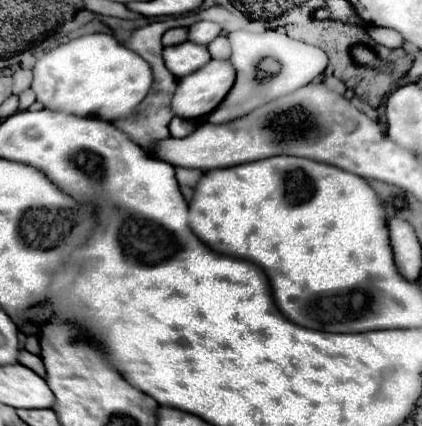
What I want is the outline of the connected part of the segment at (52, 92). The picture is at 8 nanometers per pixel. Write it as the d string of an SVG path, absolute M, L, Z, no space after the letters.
M107 33L83 35L51 49L35 63L33 75L35 79L31 89L35 91L37 101L41 101L47 109L67 111L67 113L85 115L85 117L99 117L105 121L115 121L119 117L129 115L145 99L153 83L151 67L143 61L143 57L137 57L137 53L133 53L131 49L125 49L113 35L107 35Z

